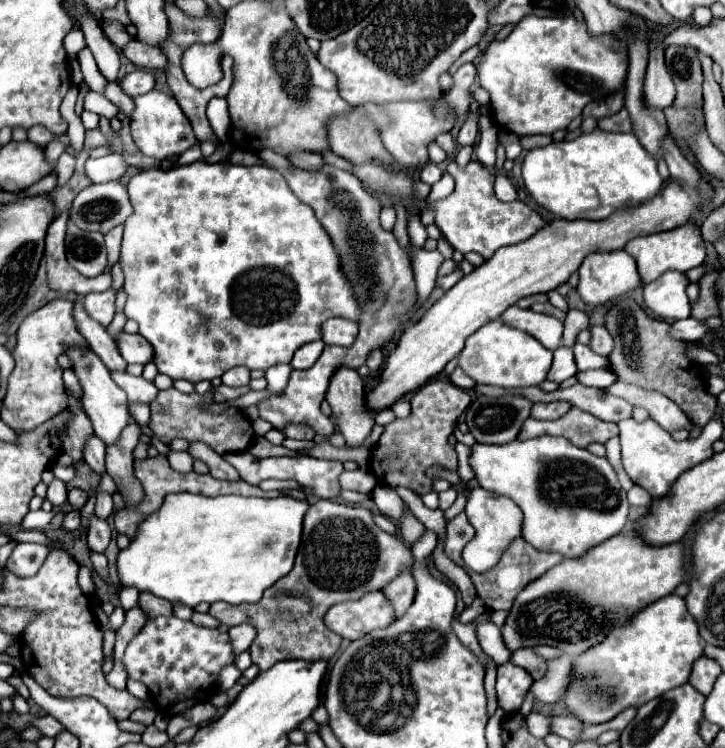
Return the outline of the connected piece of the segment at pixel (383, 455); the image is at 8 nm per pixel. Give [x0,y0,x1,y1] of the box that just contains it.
[372,379,470,495]

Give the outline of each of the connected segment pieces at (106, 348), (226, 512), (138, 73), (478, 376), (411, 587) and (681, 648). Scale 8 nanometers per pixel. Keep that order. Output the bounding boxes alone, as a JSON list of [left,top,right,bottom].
[[74,299,126,371],[118,493,310,607],[120,69,156,97],[458,319,552,387],[382,569,416,617],[562,593,706,723]]

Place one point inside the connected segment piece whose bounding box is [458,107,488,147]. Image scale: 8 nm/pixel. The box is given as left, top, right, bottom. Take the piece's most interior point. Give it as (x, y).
(467, 136)

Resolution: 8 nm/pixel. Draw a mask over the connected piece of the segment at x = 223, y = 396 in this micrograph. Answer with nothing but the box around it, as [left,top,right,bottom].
[212,385,250,403]

